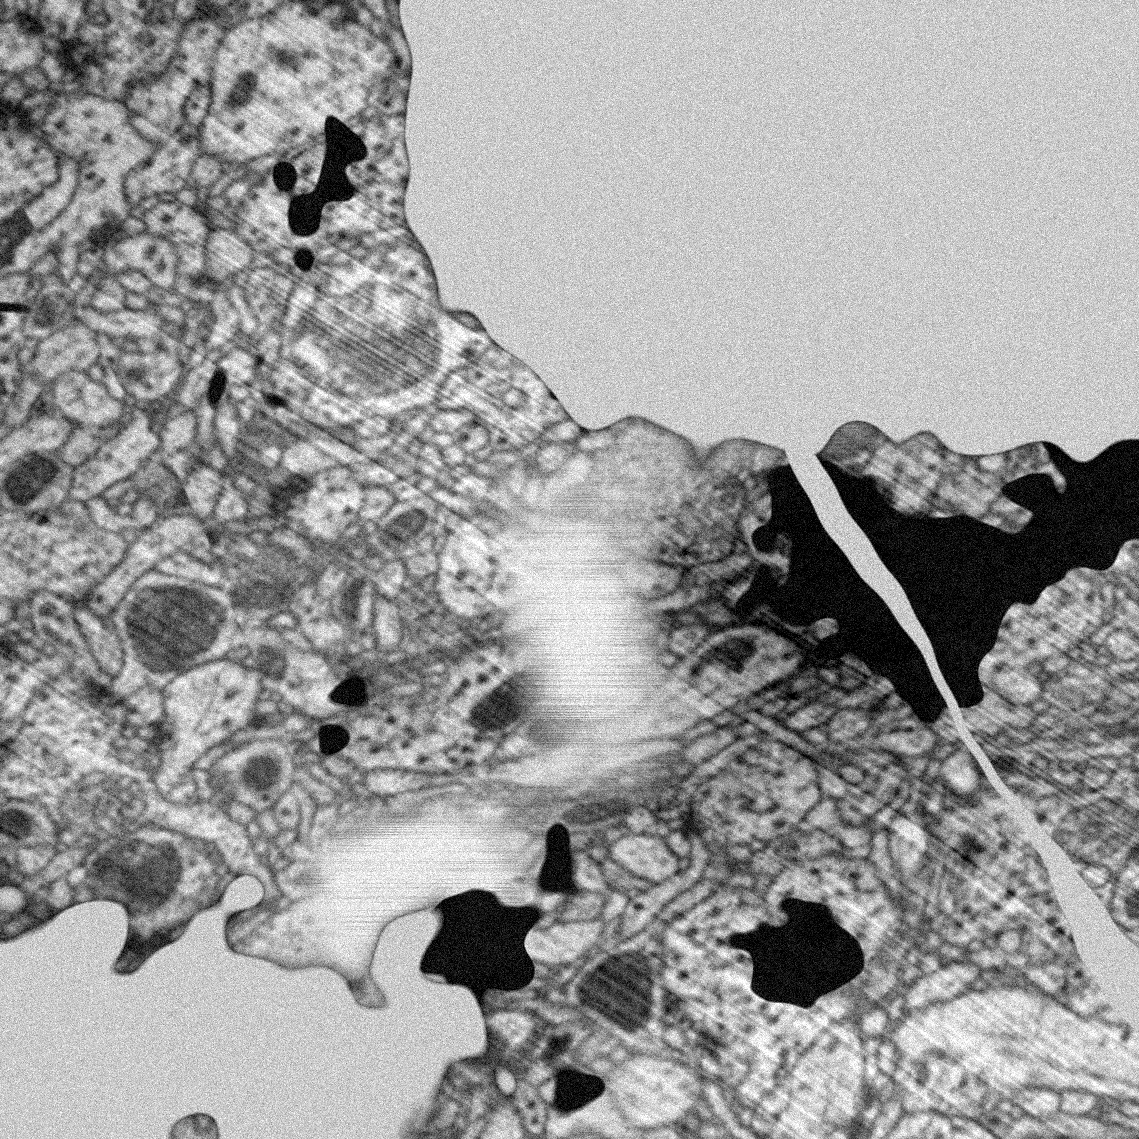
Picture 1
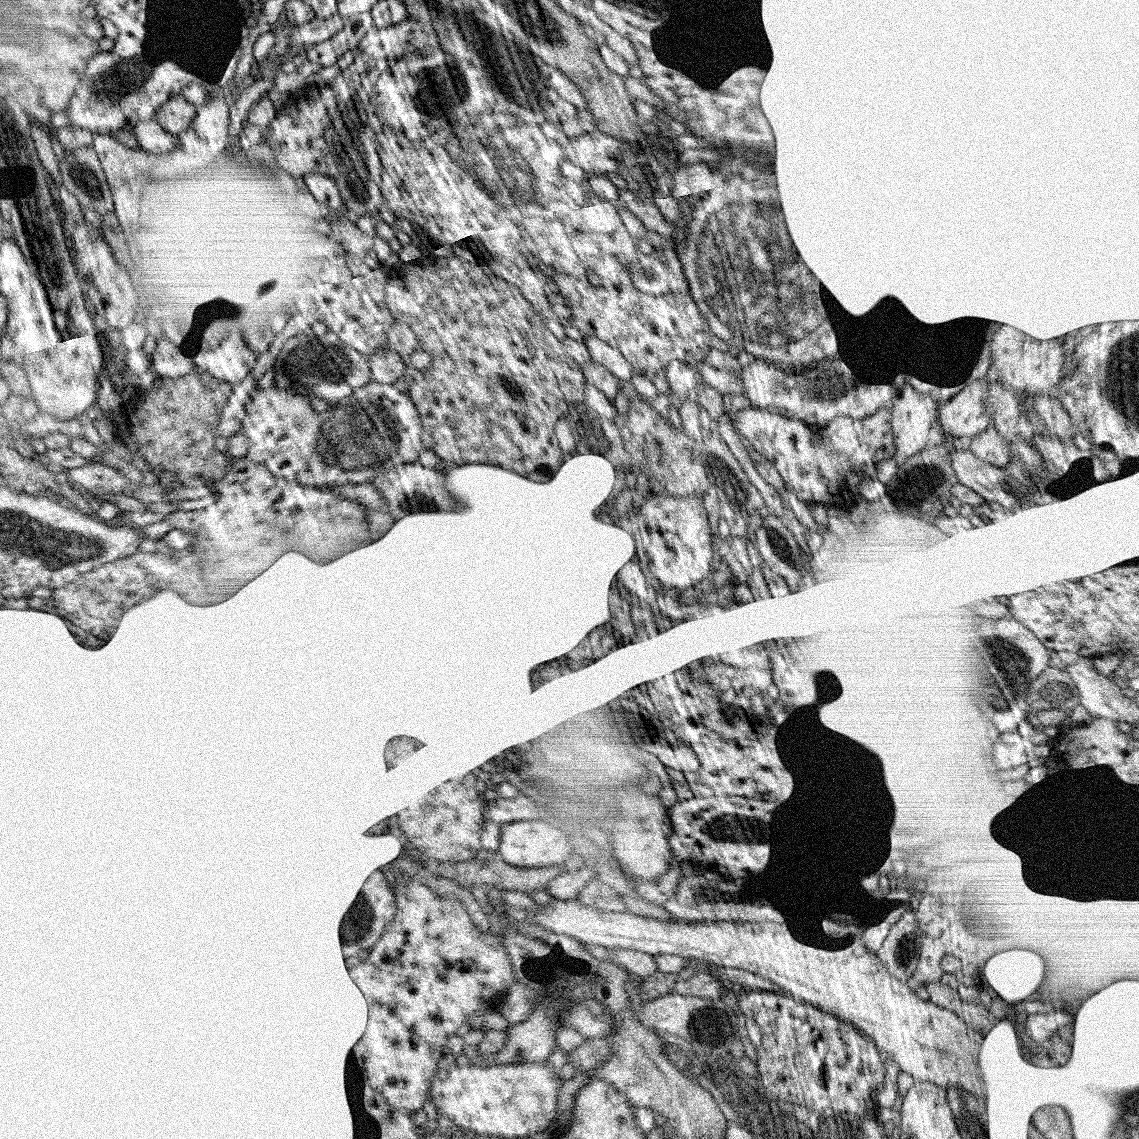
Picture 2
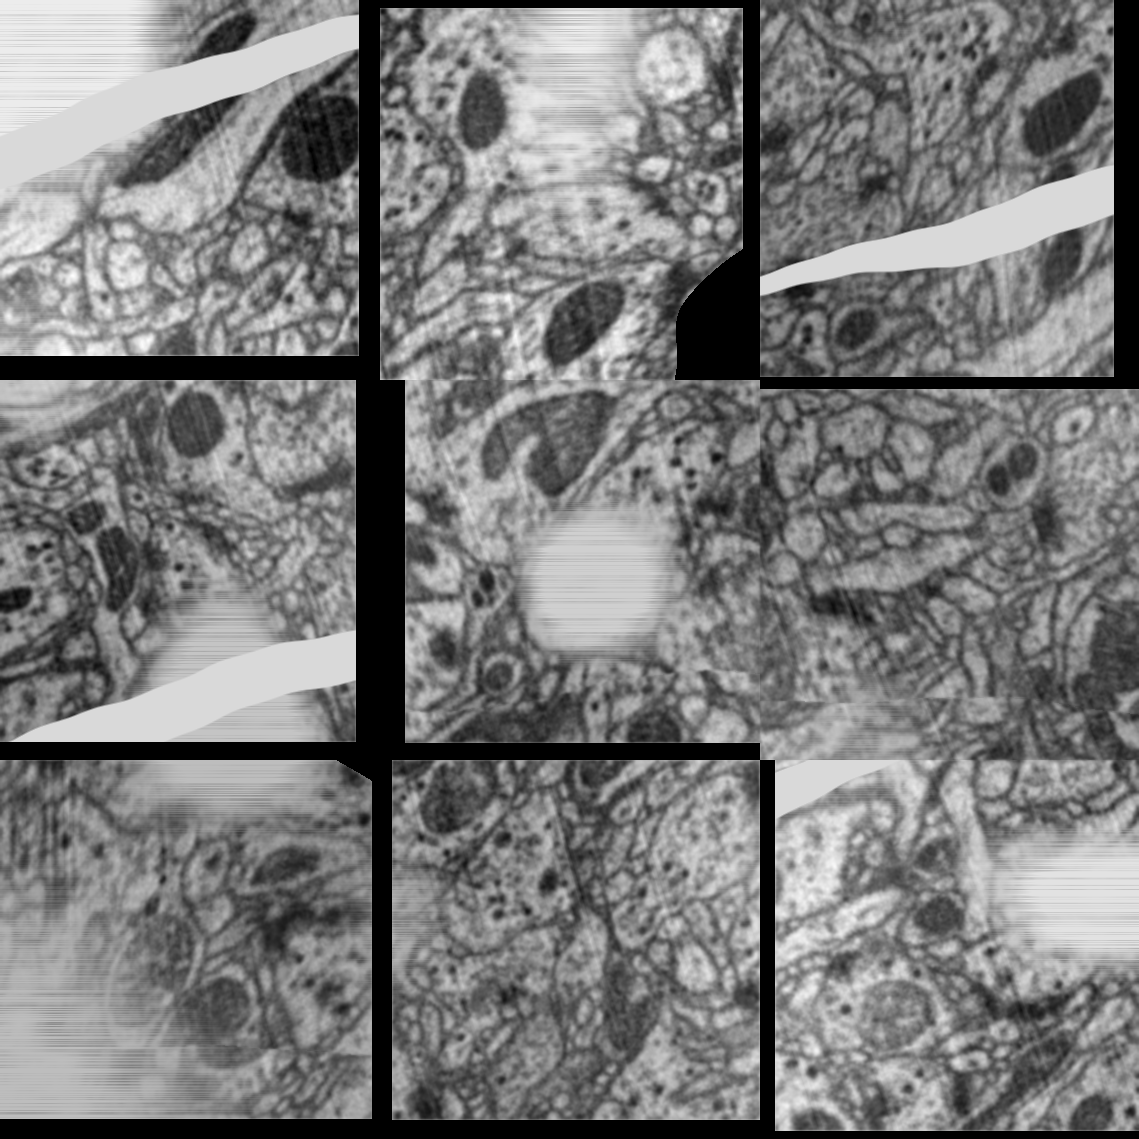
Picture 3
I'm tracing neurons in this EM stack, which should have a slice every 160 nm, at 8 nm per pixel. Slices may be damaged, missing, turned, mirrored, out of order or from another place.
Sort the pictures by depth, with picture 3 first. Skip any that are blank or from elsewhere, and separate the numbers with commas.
3, 1, 2

